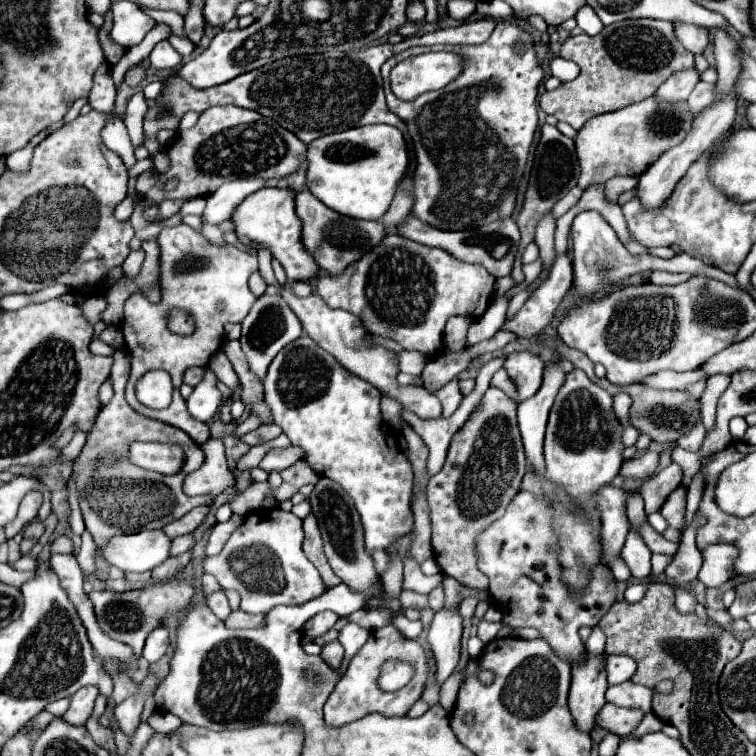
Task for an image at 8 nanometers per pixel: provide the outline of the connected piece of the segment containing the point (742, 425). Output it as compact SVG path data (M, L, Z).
M733 417L733 421L731 421L731 437L733 437L733 441L743 441L743 435L745 435L745 431L747 431L747 423L745 423L745 419L743 417Z

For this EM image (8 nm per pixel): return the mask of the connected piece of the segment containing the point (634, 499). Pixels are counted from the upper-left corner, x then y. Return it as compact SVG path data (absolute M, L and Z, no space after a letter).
M633 491L633 493L629 495L627 515L629 515L629 521L631 521L631 525L633 525L635 529L637 529L637 527L643 527L643 525L647 523L647 515L645 515L645 511L643 511L643 497L641 497L637 491Z

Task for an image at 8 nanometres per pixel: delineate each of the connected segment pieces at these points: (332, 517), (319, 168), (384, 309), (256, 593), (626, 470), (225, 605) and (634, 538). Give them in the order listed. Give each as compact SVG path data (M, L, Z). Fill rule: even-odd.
M321 477L319 483L315 485L311 497L311 507L313 513L319 521L319 529L325 541L325 555L329 559L331 569L335 571L335 575L349 587L359 589L359 591L371 591L377 597L383 595L383 589L375 587L375 581L379 579L373 559L365 553L365 543L363 543L363 529L361 529L361 521L359 521L359 513L353 505L353 499L341 489L341 485L337 485L335 481L329 481L327 477Z
M365 125L325 135L309 145L307 185L329 209L353 219L381 219L409 167L409 153L401 131L393 125Z
M387 235L375 249L371 249L371 253L363 255L357 263L347 267L343 275L319 277L315 293L329 307L345 309L361 317L369 333L391 337L399 345L403 345L407 351L421 351L433 357L443 349L443 329L445 329L447 319L451 315L471 315L471 317L483 315L491 301L495 281L496 278L483 265L463 263L443 249L425 247L401 235Z
M261 509L249 513L233 531L223 551L203 559L205 573L211 573L223 589L235 589L241 595L241 611L269 613L277 605L301 605L325 593L313 563L303 555L301 519L281 509Z
M643 453L641 457L635 457L631 461L623 461L623 467L621 467L621 475L627 477L627 479L649 479L655 469L658 466L658 458L660 456L657 453Z
M223 589L211 593L211 595L207 597L207 605L211 607L211 611L213 611L219 619L225 619L225 617L231 613L231 609L229 609L229 601L227 601L227 595L225 595Z
M629 531L625 547L621 551L621 559L627 563L633 577L645 579L651 575L651 549L645 545L639 531Z

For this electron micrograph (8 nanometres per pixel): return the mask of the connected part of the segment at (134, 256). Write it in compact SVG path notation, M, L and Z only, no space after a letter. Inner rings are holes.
M139 249L139 251L131 251L129 257L125 259L125 263L127 263L127 273L125 273L125 277L139 275L141 265L143 265L143 259L145 259L145 251L143 251L143 249Z

